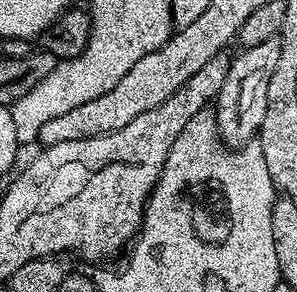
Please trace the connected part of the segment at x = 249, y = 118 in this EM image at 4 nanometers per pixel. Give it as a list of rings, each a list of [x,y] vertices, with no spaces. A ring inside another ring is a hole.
[[[275,37],[261,42],[260,45],[239,50],[239,55],[235,54],[231,58],[228,77],[224,77],[224,85],[216,100],[218,135],[227,147],[243,147],[262,130],[264,113],[268,109],[268,85],[272,81],[272,71],[276,69],[281,48],[281,38]]]

